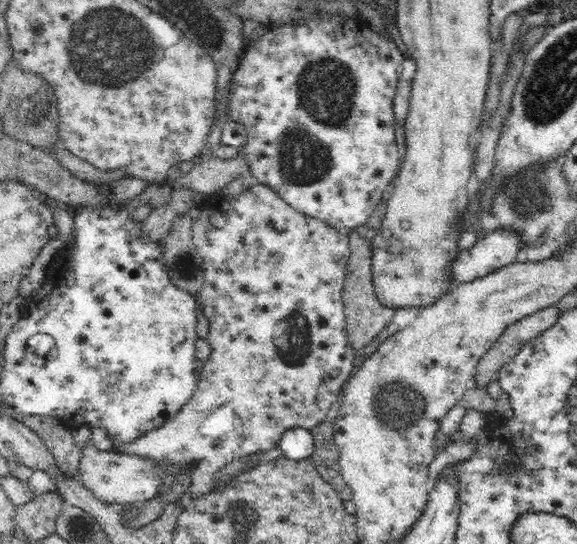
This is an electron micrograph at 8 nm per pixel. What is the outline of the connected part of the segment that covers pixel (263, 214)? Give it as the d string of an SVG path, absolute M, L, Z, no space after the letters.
M253 185L249 191L243 191L237 197L229 197L229 199L223 197L223 195L211 197L211 199L205 201L201 211L203 211L201 217L197 221L193 221L193 233L191 235L193 235L193 247L205 263L205 285L201 289L199 301L201 301L201 309L203 309L205 317L209 319L207 341L211 345L211 359L205 363L205 367L201 371L201 379L197 383L193 399L189 399L189 403L179 411L179 415L175 419L167 421L157 431L149 431L145 437L137 439L135 443L121 445L121 447L115 449L119 453L127 453L127 455L149 457L149 459L155 459L157 463L169 461L175 467L179 467L183 463L199 463L199 465L195 465L195 471L191 473L191 477L193 477L191 491L195 493L193 499L215 491L217 483L213 483L213 475L221 467L225 467L233 461L239 461L241 457L279 447L281 435L289 429L305 427L305 429L313 431L313 427L323 423L327 419L329 407L341 395L345 381L353 375L353 361L355 361L355 349L349 343L347 315L345 315L345 303L343 303L343 285L345 285L345 275L349 271L349 259L351 259L349 231L329 227L329 223L323 223L321 219L315 219L315 217L309 217L301 211L295 211L289 203L285 203L285 199L281 199L271 187L265 187L265 185Z

